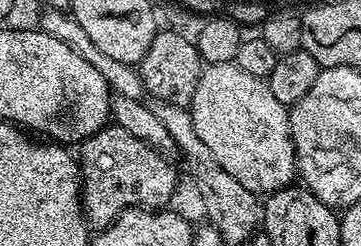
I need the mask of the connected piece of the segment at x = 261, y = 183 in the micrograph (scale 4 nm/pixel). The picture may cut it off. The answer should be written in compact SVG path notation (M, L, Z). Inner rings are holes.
M235 63L207 66L200 74L198 87L194 87L190 112L194 119L194 131L198 131L198 139L202 139L214 159L218 159L222 171L227 171L231 177L238 179L246 191L267 195L279 189L287 189L297 180L296 152L288 122L290 109L277 100L265 78L246 75L246 71L239 69Z

